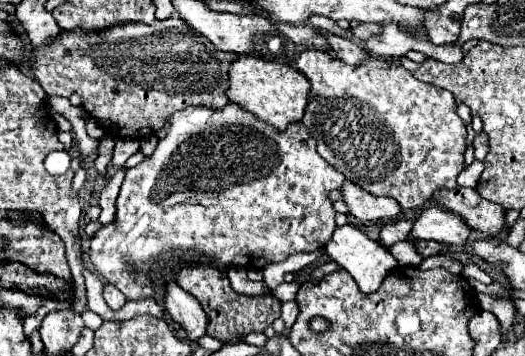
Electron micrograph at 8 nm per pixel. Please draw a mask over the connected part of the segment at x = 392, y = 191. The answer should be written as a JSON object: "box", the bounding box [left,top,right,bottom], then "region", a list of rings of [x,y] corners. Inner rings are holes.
{"box":[295,49,467,209],"region":[[[305,49],[295,61],[295,67],[311,81],[309,105],[305,109],[303,123],[313,129],[319,155],[335,165],[345,179],[361,185],[373,195],[393,197],[399,201],[399,205],[403,205],[403,209],[421,207],[425,201],[429,201],[435,189],[457,185],[455,179],[463,171],[467,131],[465,123],[457,115],[455,97],[447,89],[417,81],[405,67],[383,65],[383,59],[373,57],[363,65],[347,65],[321,49]]]}

